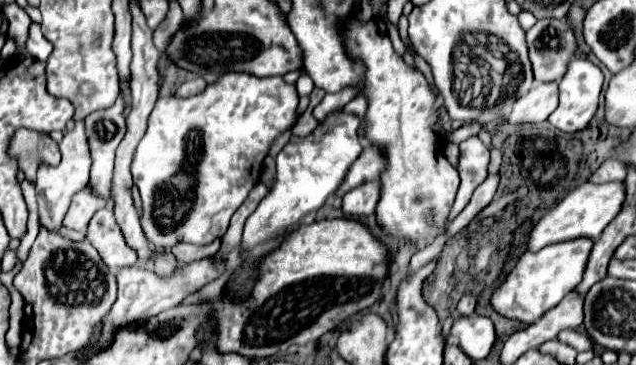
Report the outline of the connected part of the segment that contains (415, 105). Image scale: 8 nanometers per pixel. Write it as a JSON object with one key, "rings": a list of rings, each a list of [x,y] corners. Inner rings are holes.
{"rings":[[[373,18],[367,24],[355,20],[355,22],[347,22],[345,26],[345,44],[351,56],[361,58],[367,66],[365,72],[365,90],[363,94],[367,94],[369,98],[369,108],[365,114],[365,122],[367,122],[367,130],[365,136],[369,142],[379,144],[385,148],[385,158],[387,158],[387,168],[381,174],[381,200],[377,204],[377,222],[379,226],[391,234],[393,238],[411,238],[411,240],[433,240],[443,228],[445,228],[445,220],[449,214],[449,208],[455,200],[457,188],[459,188],[459,176],[457,170],[447,162],[447,158],[443,156],[443,142],[437,138],[437,134],[433,132],[433,126],[439,122],[437,118],[437,106],[435,106],[435,96],[429,90],[429,84],[425,80],[425,76],[419,70],[411,70],[393,50],[389,34],[387,34],[387,26],[385,22],[381,22],[381,18]],[[433,210],[435,212],[435,228],[425,224],[425,212]]]}

